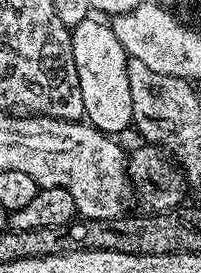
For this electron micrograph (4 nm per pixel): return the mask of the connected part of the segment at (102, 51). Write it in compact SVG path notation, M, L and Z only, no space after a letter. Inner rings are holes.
M88 18L71 29L73 62L77 62L77 82L81 82L81 102L86 123L99 132L119 134L132 127L133 98L127 73L128 55L110 23Z

